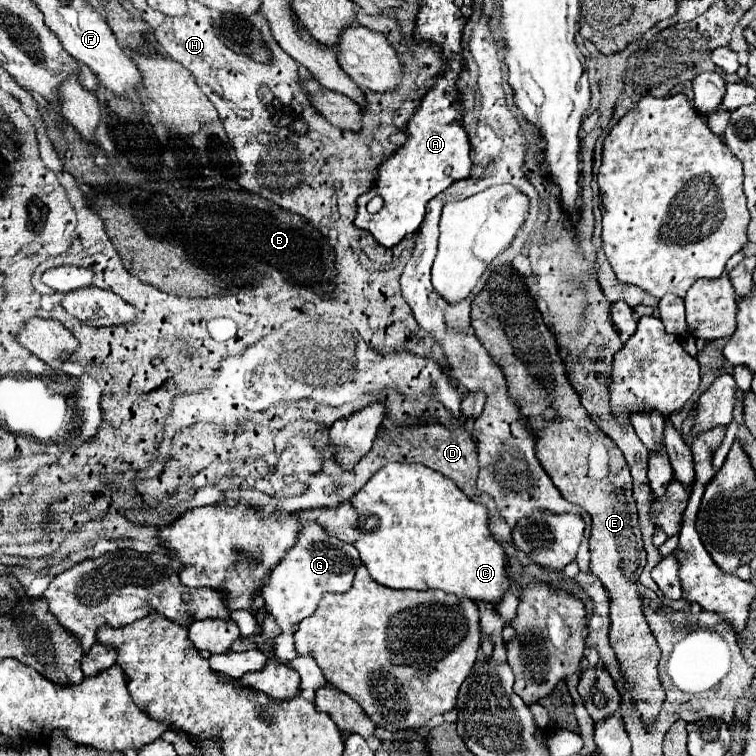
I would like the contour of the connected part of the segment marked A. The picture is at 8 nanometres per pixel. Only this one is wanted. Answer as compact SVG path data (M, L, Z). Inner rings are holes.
M438 87L430 89L416 115L408 121L408 139L406 143L380 167L376 191L362 195L358 199L358 215L356 225L374 235L374 239L384 247L394 247L406 235L416 233L420 223L424 221L426 203L444 191L454 181L466 179L472 173L470 159L470 141L464 127L450 127L462 123L462 115L456 107L458 99L436 99L440 97ZM438 93L438 95L436 95ZM372 195L380 195L384 199L384 207L378 213L368 213L366 203Z

